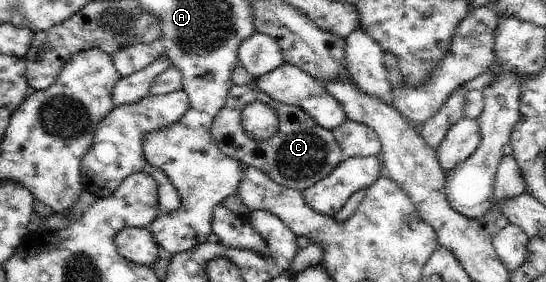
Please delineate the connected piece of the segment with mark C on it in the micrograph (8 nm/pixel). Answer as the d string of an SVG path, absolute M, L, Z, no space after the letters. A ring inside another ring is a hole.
M256 79L250 85L242 87L233 85L226 105L214 119L211 133L220 151L231 159L260 169L278 185L300 192L325 179L343 161L342 149L336 142L332 131L318 125L312 117L298 107L284 105L284 103L271 99L264 91L257 88ZM255 100L265 102L278 115L278 123L280 123L278 131L274 137L266 141L250 139L242 127L242 111L246 105L254 103Z

